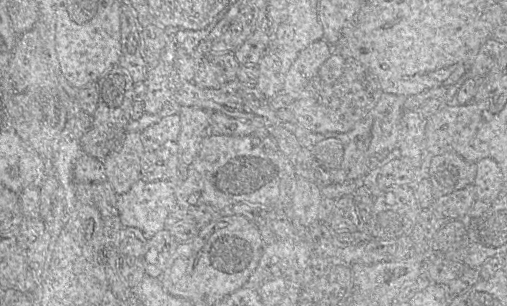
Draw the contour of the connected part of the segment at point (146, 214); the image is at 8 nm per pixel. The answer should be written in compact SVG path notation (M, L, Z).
M164 178L148 182L138 180L130 190L117 195L117 208L124 227L139 229L149 239L166 227L166 219L179 209L174 181Z

